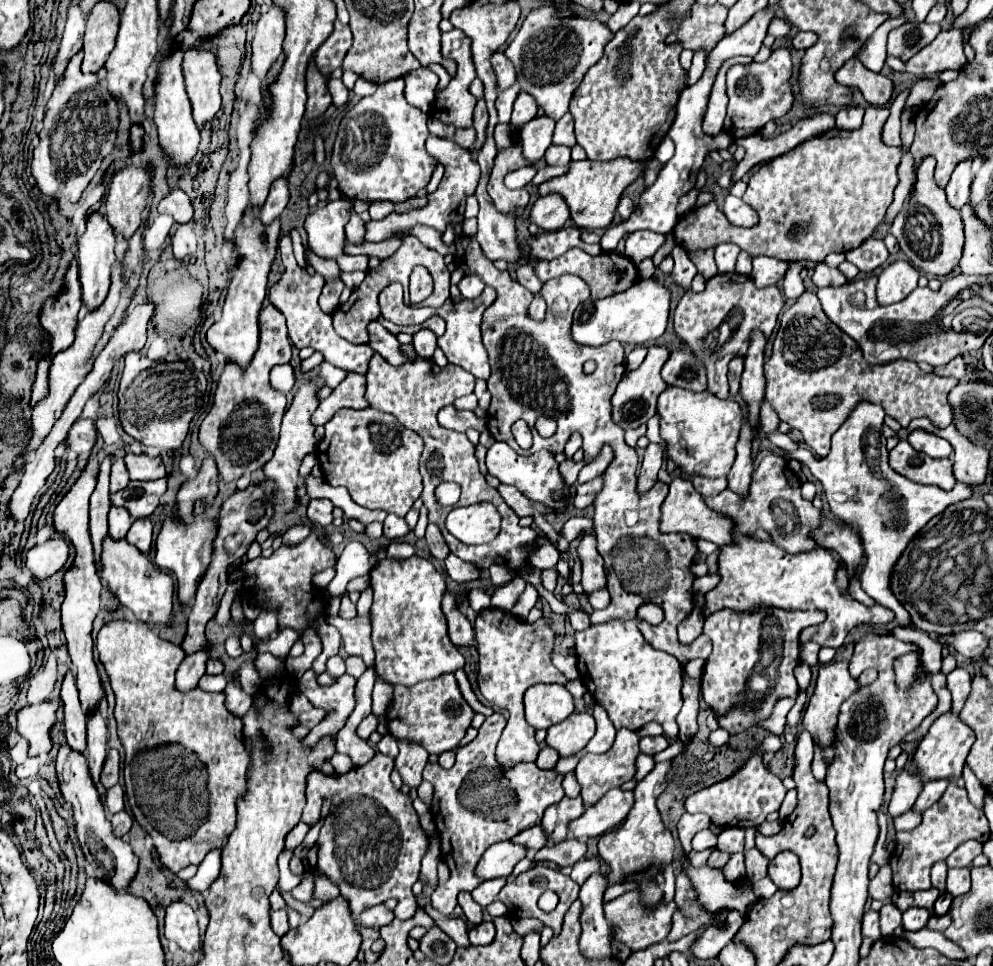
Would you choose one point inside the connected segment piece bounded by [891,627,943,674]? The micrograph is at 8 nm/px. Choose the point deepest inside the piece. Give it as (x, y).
(932, 657)

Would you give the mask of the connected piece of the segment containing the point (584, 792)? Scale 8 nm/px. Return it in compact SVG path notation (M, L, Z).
M622 728L618 734L616 734L616 740L614 740L614 746L604 752L604 754L586 754L578 766L576 766L576 778L578 778L578 784L580 784L580 796L584 800L586 806L592 806L596 804L610 788L616 788L616 786L622 786L626 780L632 780L634 774L636 774L636 758L640 754L640 736L632 730L626 730Z

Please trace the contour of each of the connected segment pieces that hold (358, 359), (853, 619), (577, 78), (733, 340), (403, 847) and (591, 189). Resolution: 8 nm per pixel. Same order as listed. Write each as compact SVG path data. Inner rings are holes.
M282 236L280 240L280 258L284 264L284 274L282 278L270 288L270 302L274 304L274 308L278 308L288 322L288 336L292 340L292 344L296 348L304 348L310 346L318 352L322 352L324 360L344 372L356 372L356 374L364 374L368 372L368 360L376 354L370 346L354 346L350 342L346 342L344 338L340 338L334 328L332 328L332 316L324 314L318 306L318 296L322 292L324 286L324 278L320 274L308 274L304 268L298 266L298 262L294 260L292 254L292 240L290 236Z
M734 536L734 544L720 548L720 584L706 594L706 606L704 614L712 614L720 608L732 608L736 612L754 610L760 604L762 606L776 606L784 610L824 610L828 618L812 628L806 628L800 636L800 642L818 642L820 646L840 648L846 634L856 624L890 624L892 622L892 610L874 604L864 606L858 600L850 596L846 590L844 594L836 586L836 568L844 564L842 560L830 556L830 552L816 548L800 554L788 554L776 544L768 542L756 542L748 536Z
M540 6L534 12L530 12L528 18L524 20L522 28L518 30L516 38L512 40L512 44L506 48L506 56L516 66L518 84L522 86L522 90L526 90L528 94L532 94L536 98L538 106L544 108L546 116L550 116L552 120L560 120L568 112L570 98L572 98L574 90L580 86L588 68L594 66L604 56L604 46L612 40L612 32L606 24L598 22L596 18L572 18L572 20L564 18L564 20L560 20L552 14L554 14L554 6Z
M736 272L728 274L716 274L706 282L706 290L696 294L688 290L684 298L680 300L676 312L674 312L674 330L676 334L690 346L690 350L704 360L704 366L708 370L708 392L712 392L718 398L728 398L728 380L726 380L726 368L728 362L734 356L744 356L750 344L750 332L762 330L766 336L770 336L772 328L776 326L776 318L784 306L784 298L776 286L768 288L756 288L754 280L750 276L742 276ZM730 312L732 316L732 336L728 336L726 342L718 342L720 338L720 326L728 320Z
M378 752L368 764L356 766L346 774L332 778L314 770L308 776L308 802L302 814L304 822L316 824L324 798L334 798L334 806L318 838L318 870L350 900L354 918L366 908L384 904L388 898L398 898L398 906L394 908L396 918L408 920L418 908L412 884L420 876L420 862L428 850L428 838L418 824L418 814L410 796L394 788L390 780L392 768L394 758Z
M616 158L610 162L592 162L592 160L570 162L568 174L564 174L560 178L552 178L540 186L540 196L560 192L564 196L566 204L570 206L574 224L582 230L608 228L614 220L616 206L618 206L622 192L642 174L644 168L646 168L646 162L634 164L632 160L624 160L624 158Z

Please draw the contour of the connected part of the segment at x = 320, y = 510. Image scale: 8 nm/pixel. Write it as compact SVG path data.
M310 500L308 504L308 518L320 526L332 524L332 502L330 500Z

